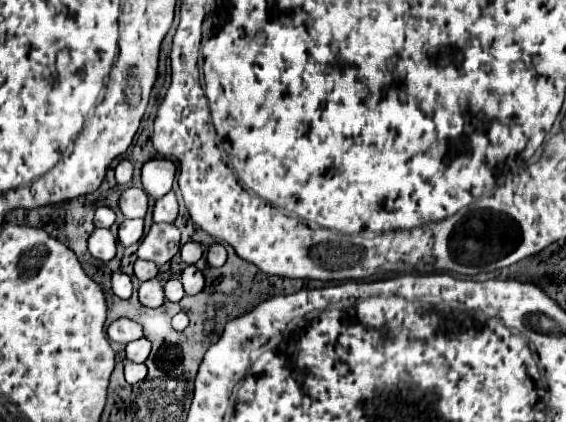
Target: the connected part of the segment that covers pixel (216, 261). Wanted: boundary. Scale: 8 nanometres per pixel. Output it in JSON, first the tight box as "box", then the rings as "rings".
{"box":[206,244,226,266],"rings":[[[212,244],[210,248],[208,248],[208,254],[206,254],[206,258],[208,258],[208,264],[210,266],[222,266],[224,262],[226,262],[226,250],[224,250],[224,246],[222,244]]]}

